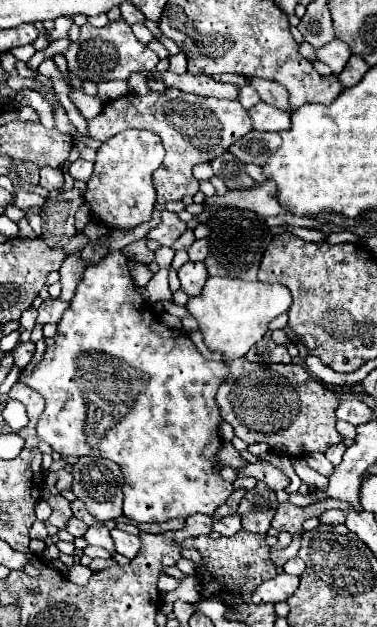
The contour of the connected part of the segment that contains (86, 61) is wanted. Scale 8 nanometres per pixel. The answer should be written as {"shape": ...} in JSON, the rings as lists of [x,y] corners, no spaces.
{"shape":[[[125,20],[109,22],[103,28],[85,24],[81,28],[79,42],[69,46],[69,50],[65,52],[65,58],[67,58],[69,72],[81,76],[81,80],[91,80],[97,84],[105,80],[127,80],[129,74],[133,72],[151,72],[159,62],[157,54],[135,38],[135,34],[131,32],[131,26]]]}

